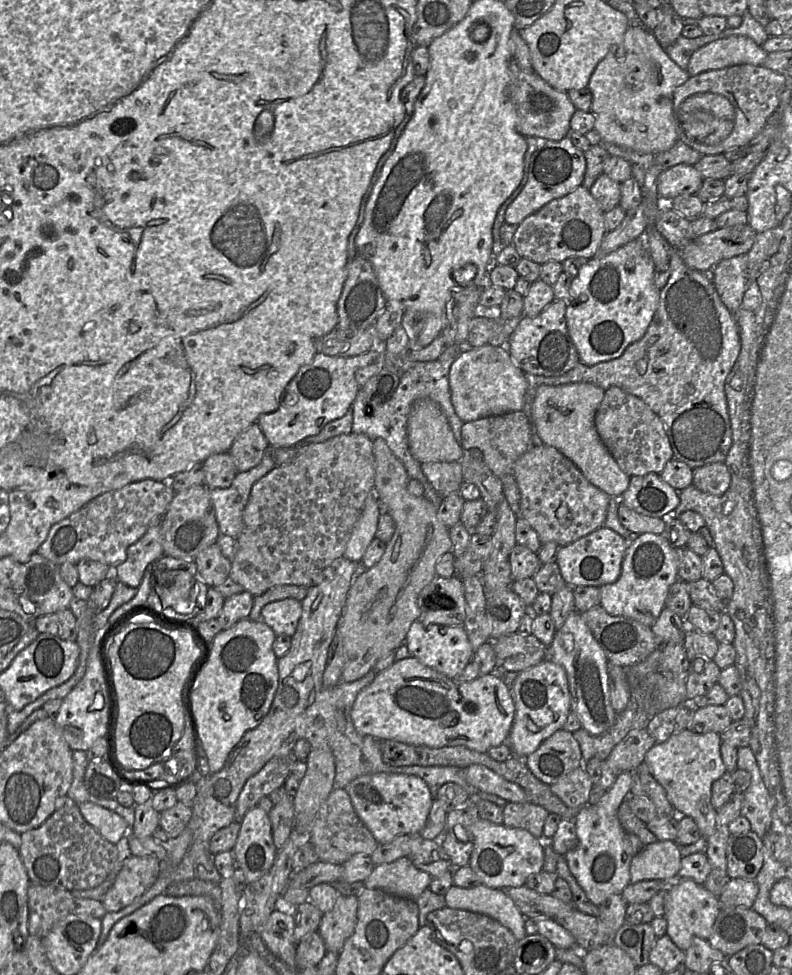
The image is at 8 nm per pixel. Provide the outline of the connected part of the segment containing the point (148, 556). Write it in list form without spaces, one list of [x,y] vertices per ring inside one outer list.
[[[162,522],[150,527],[145,534],[127,549],[127,558],[112,568],[116,581],[138,588],[144,573],[164,555],[162,544]]]

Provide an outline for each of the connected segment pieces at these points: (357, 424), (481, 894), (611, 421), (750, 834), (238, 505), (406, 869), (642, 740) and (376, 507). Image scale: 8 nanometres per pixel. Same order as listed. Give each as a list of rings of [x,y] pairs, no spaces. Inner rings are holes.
[[[459,345],[446,346],[442,354],[434,361],[424,361],[415,363],[409,367],[401,376],[399,385],[392,397],[381,404],[379,407],[372,407],[371,414],[366,412],[368,404],[366,403],[364,393],[360,388],[352,404],[353,422],[352,433],[365,435],[372,441],[376,438],[382,438],[393,452],[393,454],[403,463],[410,479],[419,481],[422,485],[430,484],[421,470],[419,463],[410,453],[407,439],[407,421],[413,403],[421,398],[429,398],[435,401],[442,409],[448,423],[453,431],[454,437],[459,444],[462,442],[461,431],[463,421],[455,412],[451,401],[449,387],[450,368],[456,358],[459,356],[462,347]]]
[[[481,884],[462,888],[452,885],[445,894],[446,906],[485,914],[507,927],[519,941],[526,936],[524,916],[501,888]]]
[[[617,386],[605,390],[595,413],[595,427],[620,469],[630,477],[660,474],[666,463],[673,458],[670,442],[659,416],[640,398]]]
[[[751,830],[729,834],[726,860],[730,879],[756,879],[764,860],[763,840]]]
[[[268,443],[268,450],[261,462],[248,471],[238,472],[230,487],[210,489],[220,535],[235,539],[240,535],[252,486],[276,467],[271,450]]]
[[[408,857],[393,862],[376,865],[364,881],[368,889],[380,889],[390,894],[417,900],[429,887],[432,876],[418,869]]]
[[[646,728],[631,730],[612,749],[606,762],[615,773],[630,771],[644,762],[646,753],[655,744]]]
[[[372,493],[366,499],[362,513],[348,540],[343,557],[357,563],[361,562],[367,547],[376,537],[380,514],[380,502],[376,494]]]

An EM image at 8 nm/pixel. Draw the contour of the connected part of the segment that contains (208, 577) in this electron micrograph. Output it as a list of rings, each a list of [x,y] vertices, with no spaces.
[[[217,543],[198,554],[195,563],[197,571],[209,587],[216,587],[229,578],[231,561],[222,554]]]

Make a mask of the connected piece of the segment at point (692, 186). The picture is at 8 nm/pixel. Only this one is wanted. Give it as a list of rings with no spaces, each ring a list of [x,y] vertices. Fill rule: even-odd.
[[[688,164],[663,169],[657,178],[657,192],[660,199],[669,202],[680,195],[692,195],[700,189],[703,183],[700,172]]]

